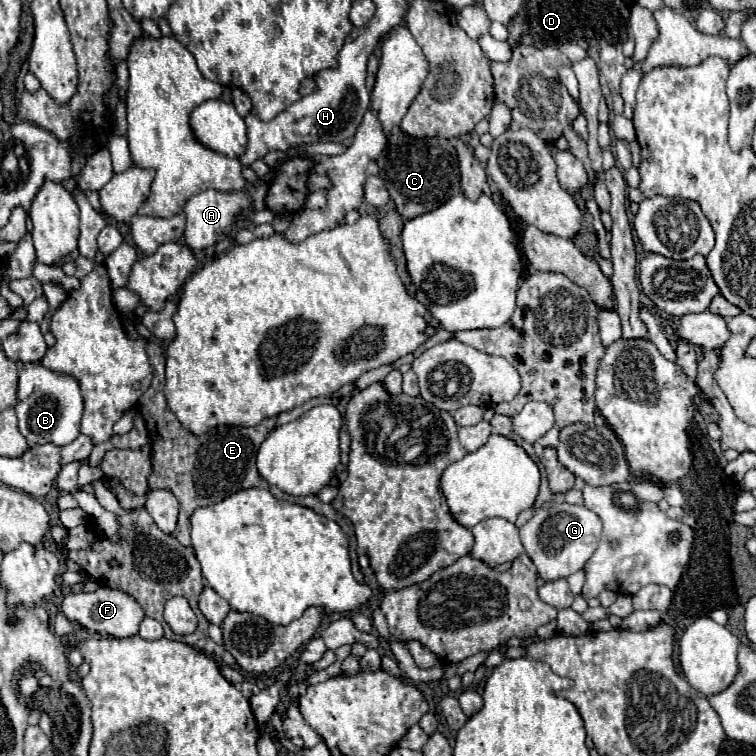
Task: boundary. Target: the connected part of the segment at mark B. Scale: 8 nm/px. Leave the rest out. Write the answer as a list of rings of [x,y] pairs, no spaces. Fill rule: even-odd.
[[[40,362],[22,364],[16,416],[18,416],[18,428],[30,446],[44,442],[66,446],[74,442],[80,434],[80,420],[82,420],[82,396],[78,380],[72,376],[56,374],[44,368]]]

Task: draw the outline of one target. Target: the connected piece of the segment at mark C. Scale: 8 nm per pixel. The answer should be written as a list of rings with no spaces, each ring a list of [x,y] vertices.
[[[396,126],[388,136],[388,146],[376,162],[404,220],[430,212],[460,192],[458,156],[452,142],[446,138],[412,138]]]

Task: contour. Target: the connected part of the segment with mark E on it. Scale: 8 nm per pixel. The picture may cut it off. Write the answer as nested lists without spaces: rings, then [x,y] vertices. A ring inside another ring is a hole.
[[[148,348],[150,366],[154,370],[154,380],[150,388],[142,394],[136,408],[140,416],[144,416],[148,434],[150,434],[150,446],[152,446],[152,472],[148,474],[148,490],[142,496],[136,496],[134,492],[128,492],[120,480],[112,480],[108,476],[102,478],[104,486],[118,498],[122,508],[140,508],[144,506],[146,498],[154,490],[170,490],[178,502],[180,502],[180,514],[178,514],[178,528],[174,532],[174,538],[190,546],[190,516],[196,508],[208,506],[214,502],[220,502],[222,498],[244,490],[252,486],[260,486],[260,476],[256,470],[256,452],[260,444],[266,440],[266,436],[276,428],[276,418],[266,418],[258,426],[218,426],[206,434],[192,434],[186,430],[180,420],[174,416],[174,412],[166,404],[164,396],[164,356],[158,348]]]

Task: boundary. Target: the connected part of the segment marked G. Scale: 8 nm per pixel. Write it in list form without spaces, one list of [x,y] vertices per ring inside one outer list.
[[[556,502],[550,508],[538,508],[536,514],[520,528],[520,538],[526,554],[538,568],[538,574],[544,580],[556,580],[568,578],[572,572],[584,568],[584,564],[596,552],[600,532],[602,532],[600,518],[592,510],[568,502]]]

